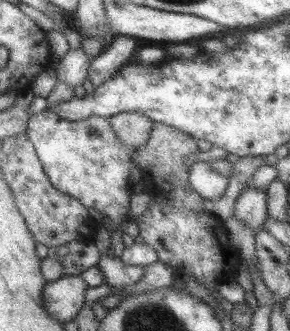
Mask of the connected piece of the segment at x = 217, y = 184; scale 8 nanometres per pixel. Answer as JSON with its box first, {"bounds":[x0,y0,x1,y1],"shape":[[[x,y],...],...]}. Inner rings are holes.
{"bounds":[187,161,228,200],"shape":[[[195,161],[187,171],[189,185],[202,199],[218,200],[223,195],[228,177],[217,173],[209,163]]]}

